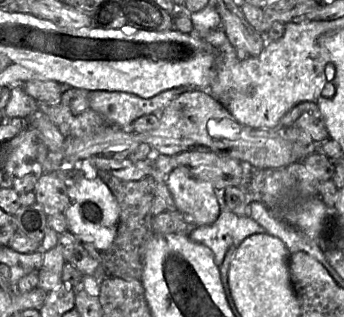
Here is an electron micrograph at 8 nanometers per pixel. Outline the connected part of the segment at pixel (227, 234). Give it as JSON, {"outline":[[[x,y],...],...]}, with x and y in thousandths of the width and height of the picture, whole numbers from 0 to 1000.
{"outline":[[[648,599],[637,603],[642,669],[613,707],[567,716],[547,741],[564,763],[605,779],[622,808],[628,836],[640,839],[657,795],[735,738],[767,738],[773,726],[730,685],[692,681],[674,669],[648,621]]]}

